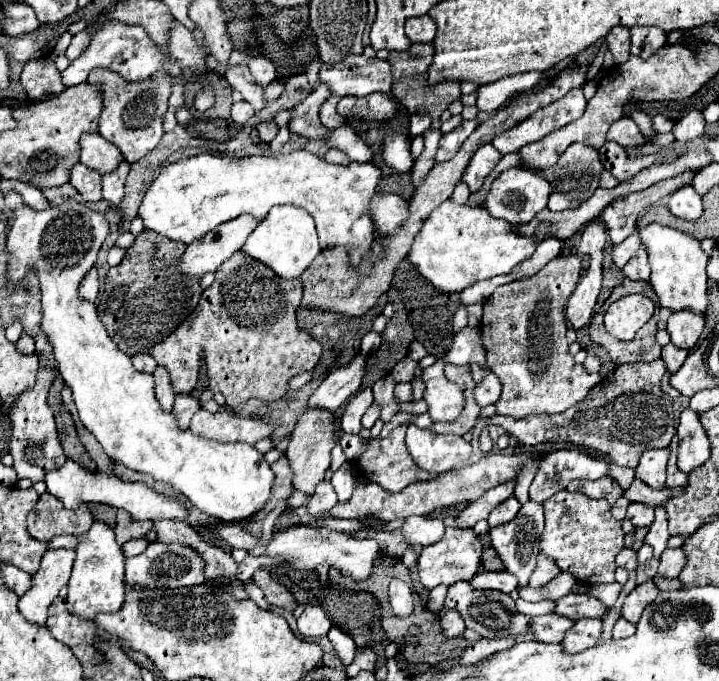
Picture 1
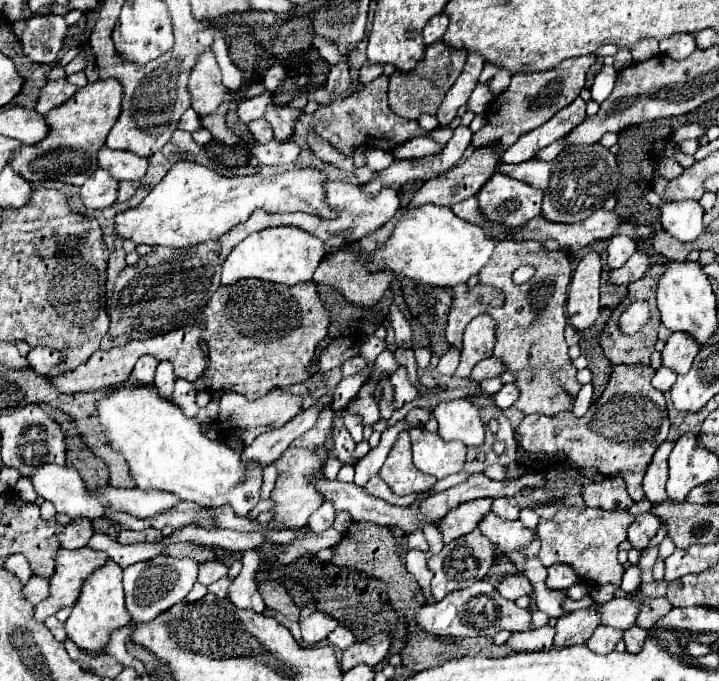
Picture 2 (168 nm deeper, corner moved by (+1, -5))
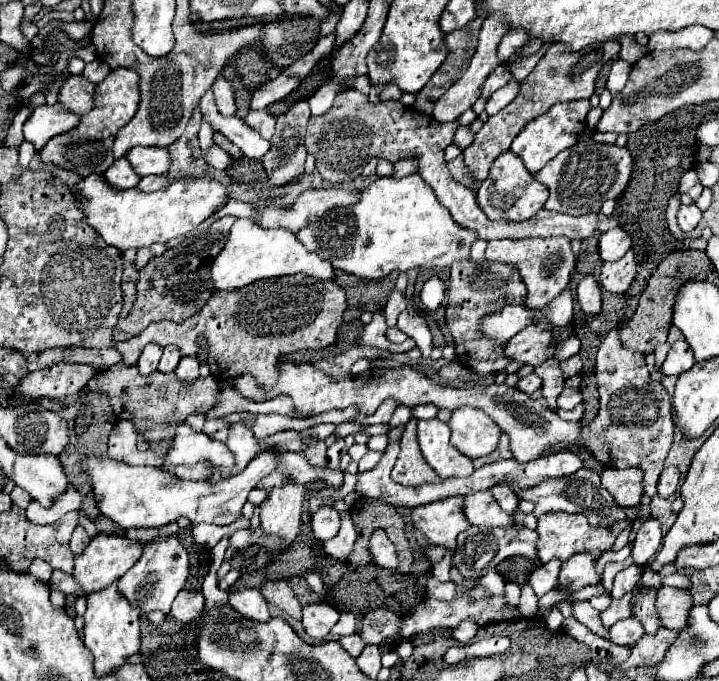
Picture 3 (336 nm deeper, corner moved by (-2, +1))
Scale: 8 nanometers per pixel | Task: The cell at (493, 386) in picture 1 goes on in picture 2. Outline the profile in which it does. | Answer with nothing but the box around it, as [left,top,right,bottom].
[494,383,520,409]

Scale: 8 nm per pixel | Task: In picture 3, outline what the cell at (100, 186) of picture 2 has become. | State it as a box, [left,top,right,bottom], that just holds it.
[103,157,139,191]

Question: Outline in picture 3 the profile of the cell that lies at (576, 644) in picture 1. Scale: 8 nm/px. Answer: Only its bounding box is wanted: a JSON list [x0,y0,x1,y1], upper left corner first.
[607,617,645,645]

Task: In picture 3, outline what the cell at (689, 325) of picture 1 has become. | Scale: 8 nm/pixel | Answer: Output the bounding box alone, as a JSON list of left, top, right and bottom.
[661,339,695,375]

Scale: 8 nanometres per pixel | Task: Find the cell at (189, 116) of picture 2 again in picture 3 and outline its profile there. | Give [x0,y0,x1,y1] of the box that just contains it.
[199,119,213,151]

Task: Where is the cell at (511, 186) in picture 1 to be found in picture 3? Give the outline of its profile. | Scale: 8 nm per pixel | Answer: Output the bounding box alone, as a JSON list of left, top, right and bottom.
[477,151,549,221]

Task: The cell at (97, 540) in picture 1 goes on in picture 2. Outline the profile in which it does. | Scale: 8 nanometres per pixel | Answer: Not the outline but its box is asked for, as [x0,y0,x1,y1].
[66,561,130,655]

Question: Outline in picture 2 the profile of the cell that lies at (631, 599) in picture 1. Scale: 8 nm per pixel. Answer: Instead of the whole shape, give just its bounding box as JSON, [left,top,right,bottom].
[636,597,672,629]

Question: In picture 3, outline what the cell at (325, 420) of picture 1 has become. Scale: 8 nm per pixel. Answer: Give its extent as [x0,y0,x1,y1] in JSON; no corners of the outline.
[261,481,307,545]

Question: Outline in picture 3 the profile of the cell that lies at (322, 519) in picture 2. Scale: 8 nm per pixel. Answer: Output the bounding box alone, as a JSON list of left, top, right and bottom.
[311,505,339,541]

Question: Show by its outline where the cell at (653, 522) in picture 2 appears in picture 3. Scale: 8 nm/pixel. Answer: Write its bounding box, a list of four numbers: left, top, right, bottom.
[633,517,661,565]

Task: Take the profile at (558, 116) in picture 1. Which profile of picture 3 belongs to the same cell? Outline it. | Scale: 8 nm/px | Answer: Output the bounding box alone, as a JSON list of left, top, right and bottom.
[511,99,591,173]

